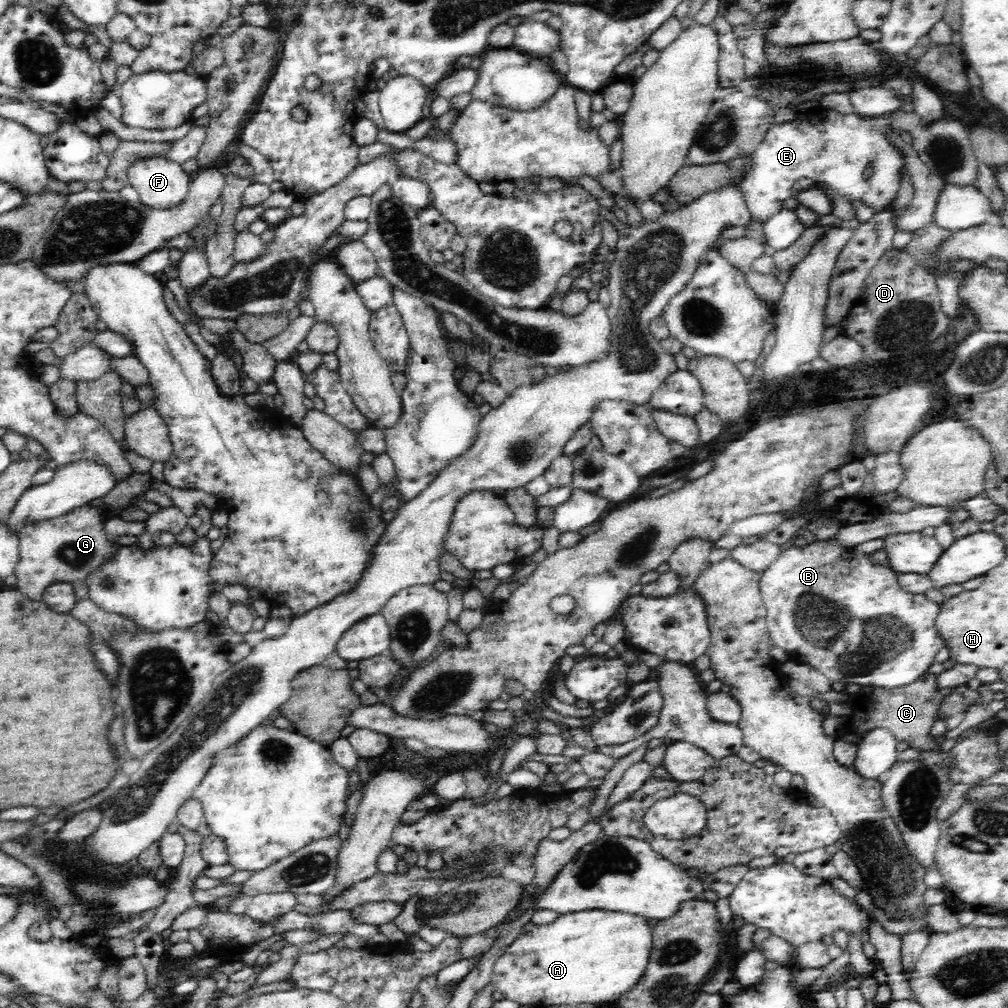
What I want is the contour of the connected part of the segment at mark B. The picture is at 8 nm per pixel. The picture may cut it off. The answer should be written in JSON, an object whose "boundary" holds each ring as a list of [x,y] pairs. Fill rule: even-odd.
{"boundary":[[[834,539],[816,540],[806,543],[803,547],[792,547],[781,550],[778,558],[762,573],[759,580],[759,589],[762,593],[763,605],[767,609],[766,620],[768,620],[768,632],[772,634],[772,638],[780,648],[784,650],[798,650],[794,652],[794,656],[789,657],[789,661],[796,662],[797,664],[808,664],[812,668],[816,668],[823,676],[833,682],[844,682],[846,685],[849,683],[858,684],[860,686],[870,685],[882,688],[898,688],[899,686],[906,686],[911,682],[916,681],[918,678],[927,674],[929,668],[935,664],[935,658],[941,648],[944,648],[942,636],[938,631],[936,625],[936,618],[940,612],[941,606],[931,602],[926,598],[925,594],[914,594],[905,592],[898,583],[898,573],[892,570],[890,565],[875,564],[872,562],[870,555],[859,552],[856,546],[848,547],[834,541]],[[808,646],[814,648],[822,648],[826,652],[816,652],[810,654],[806,652]]]}

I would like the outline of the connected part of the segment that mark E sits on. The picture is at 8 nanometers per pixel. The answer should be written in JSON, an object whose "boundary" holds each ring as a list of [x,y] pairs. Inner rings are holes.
{"boundary":[[[828,109],[797,114],[792,122],[770,128],[770,132],[766,132],[766,136],[754,150],[753,172],[743,183],[751,220],[764,224],[766,220],[778,214],[784,206],[784,200],[792,197],[792,186],[802,178],[808,178],[816,185],[825,184],[828,189],[838,190],[840,196],[846,196],[848,199],[862,200],[866,206],[873,207],[875,213],[886,208],[888,204],[893,204],[900,191],[900,181],[906,162],[905,155],[889,140],[891,132],[895,132],[891,124],[891,113],[876,118],[862,118],[856,113],[842,114]],[[868,170],[872,175],[869,181],[866,179]]]}

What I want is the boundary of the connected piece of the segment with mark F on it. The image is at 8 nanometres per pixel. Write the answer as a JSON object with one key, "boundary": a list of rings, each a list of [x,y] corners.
{"boundary":[[[158,156],[140,160],[128,167],[129,184],[139,193],[139,199],[148,207],[155,210],[172,210],[184,203],[189,195],[192,175],[184,172],[182,165],[167,160],[165,156]]]}

